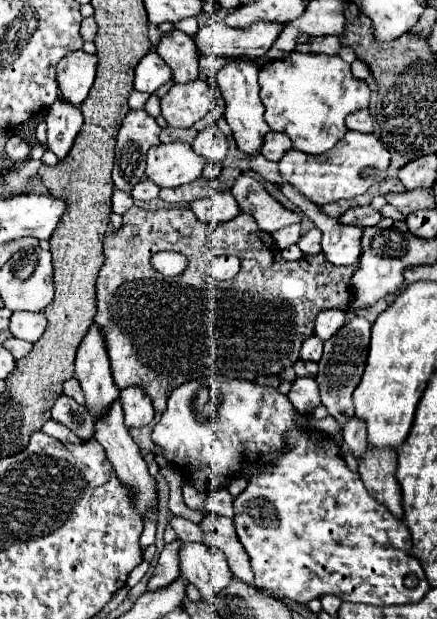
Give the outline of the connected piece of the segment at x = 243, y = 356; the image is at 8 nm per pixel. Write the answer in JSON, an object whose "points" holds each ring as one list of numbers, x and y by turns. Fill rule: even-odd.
{"points":[[133,206,129,208,125,214,123,214,123,226,119,230,113,230,111,234,105,234,105,240,103,240,103,252,105,252,105,264,101,266,99,270,99,278,97,278,97,314,95,314,95,322,105,338,105,348,107,348,107,354,109,354,109,362,111,362,111,372,113,372,113,380,117,384,117,388,127,388,127,386,141,386,149,398,153,400,153,408,157,412,163,412,165,406,167,406,167,398,169,394,179,388,181,384,189,382,189,380,197,380,197,378,205,378,205,376,211,376,213,374,221,374,221,376,229,376,229,378,245,378,245,380,255,380,259,374,279,374,281,370,285,370,287,366,293,366,297,360,299,360,299,348,301,348,301,342,313,334,313,322,315,322,315,316,325,310,325,308,337,308,337,310,345,310,349,306,349,274,353,274,355,266,331,266,331,262,327,262,325,254,315,254,315,256,307,256,307,258,301,258,297,262,289,262,289,260,283,260,281,256,281,250,277,248,275,240,271,238,271,234,259,230,257,222,249,216,249,214,239,214,237,218,229,220,229,222,223,222,219,226,209,226,207,222,199,220,193,210,189,208,163,208,163,210,155,210,155,212,149,212,149,210,143,210,139,206],[157,252,181,252,185,258,187,258,187,268,183,274,179,276,163,276,159,274,153,266,151,266,151,258,153,254],[221,254,233,254,241,260,241,270,235,278,231,280,215,280,209,276,209,262,215,258,215,256,221,256]]}

